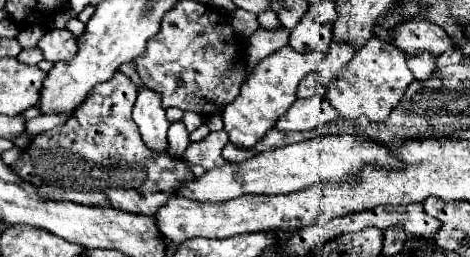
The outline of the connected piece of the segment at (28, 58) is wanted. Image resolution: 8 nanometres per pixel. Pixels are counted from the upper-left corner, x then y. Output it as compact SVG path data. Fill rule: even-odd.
M35 48L35 50L21 50L21 54L17 56L17 60L23 62L23 64L27 64L27 66L37 66L43 60L43 54L41 54L39 48Z

